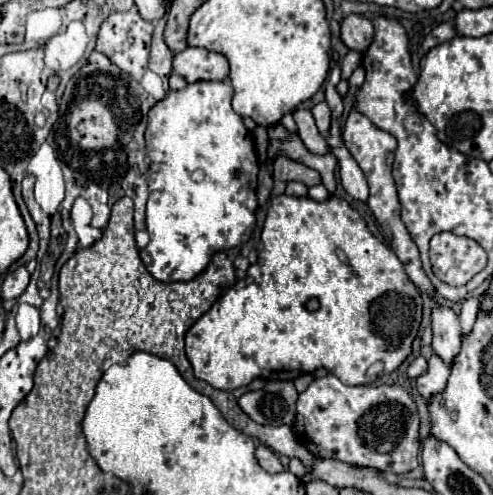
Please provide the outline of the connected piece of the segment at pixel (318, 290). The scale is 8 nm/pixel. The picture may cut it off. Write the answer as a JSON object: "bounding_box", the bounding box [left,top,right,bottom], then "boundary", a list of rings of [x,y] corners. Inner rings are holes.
{"bounding_box":[185,194,423,390],"boundary":[[[279,194],[279,196],[275,196],[271,200],[271,208],[267,212],[265,226],[263,226],[263,232],[261,232],[261,242],[263,242],[263,250],[259,252],[257,262],[249,266],[247,276],[243,280],[239,280],[235,286],[231,286],[211,306],[211,310],[205,312],[185,334],[185,352],[187,352],[187,358],[189,358],[191,366],[193,366],[195,376],[199,380],[209,382],[217,390],[235,390],[235,388],[247,386],[255,378],[263,378],[263,380],[295,380],[301,374],[311,374],[311,372],[315,372],[319,368],[325,368],[331,374],[335,374],[343,384],[359,386],[359,384],[371,384],[377,378],[377,376],[369,376],[367,374],[367,370],[371,368],[373,362],[377,362],[377,360],[383,362],[383,374],[391,374],[393,370],[397,370],[405,362],[405,358],[411,354],[411,346],[413,346],[413,340],[415,340],[419,324],[421,324],[421,314],[423,314],[421,294],[419,294],[417,286],[409,280],[409,276],[407,276],[403,264],[399,262],[399,258],[395,256],[395,252],[369,232],[365,220],[359,216],[357,210],[353,210],[349,206],[347,200],[331,196],[325,202],[317,202],[317,200],[307,198],[307,196],[305,198],[295,198],[295,196]],[[383,296],[385,296],[385,314],[371,314],[371,304],[377,298],[383,298]],[[311,298],[319,300],[319,308],[315,312],[307,310],[307,302]]]}

